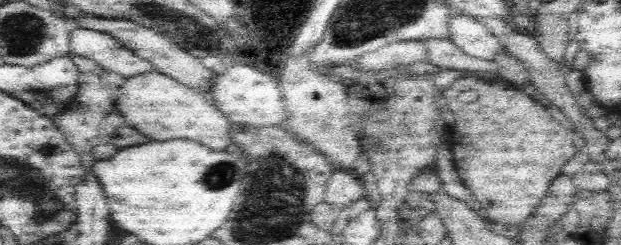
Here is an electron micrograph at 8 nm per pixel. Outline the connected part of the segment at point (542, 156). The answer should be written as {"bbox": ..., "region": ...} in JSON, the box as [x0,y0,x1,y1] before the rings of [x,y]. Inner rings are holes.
{"bbox":[443,78,576,225],"region":[[[458,78],[443,91],[443,96],[456,121],[453,126],[448,127],[446,134],[447,142],[452,146],[451,154],[455,159],[455,167],[457,167],[463,183],[473,193],[475,201],[479,201],[481,207],[487,211],[488,219],[501,225],[520,225],[533,215],[533,211],[535,211],[535,207],[539,207],[541,199],[547,197],[547,191],[549,191],[553,179],[557,179],[561,175],[564,166],[576,153],[573,145],[574,131],[564,127],[549,113],[548,108],[517,90],[515,84],[506,80],[488,82],[474,78]],[[464,91],[475,91],[477,101],[470,104],[459,101],[457,97]]]}

